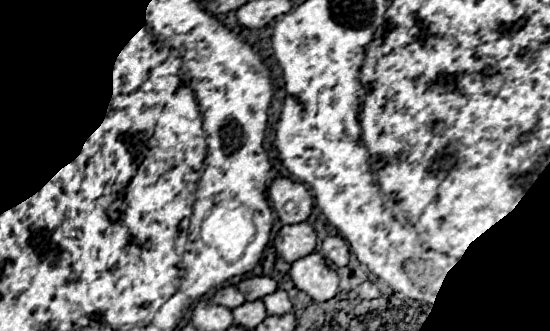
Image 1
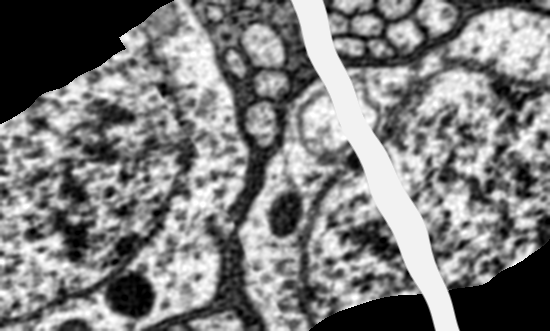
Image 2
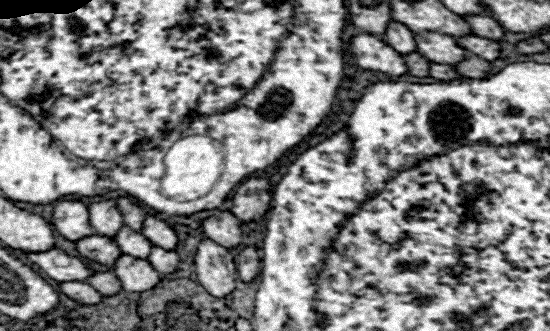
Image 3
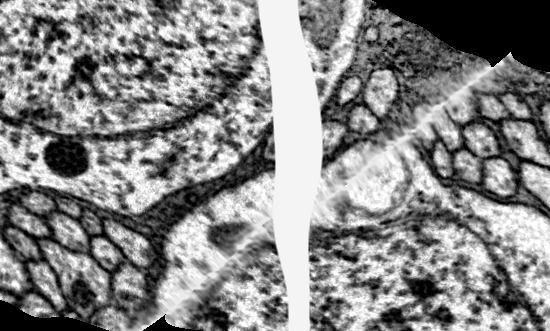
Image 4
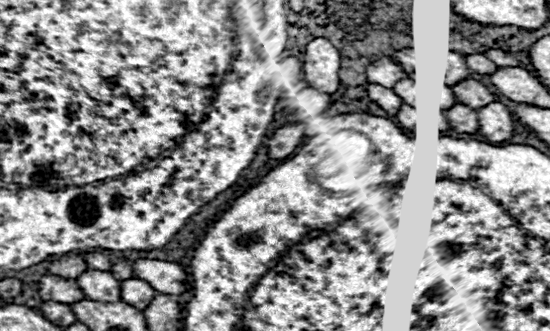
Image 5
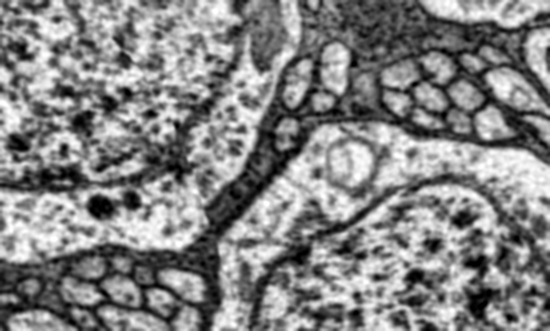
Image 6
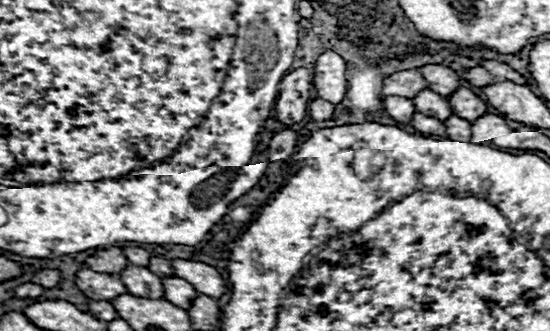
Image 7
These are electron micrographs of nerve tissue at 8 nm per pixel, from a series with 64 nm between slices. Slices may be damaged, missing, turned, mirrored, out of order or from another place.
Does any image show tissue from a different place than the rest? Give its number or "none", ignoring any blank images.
none

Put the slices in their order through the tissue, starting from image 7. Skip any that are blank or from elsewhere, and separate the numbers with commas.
7, 6, 5, 4, 3, 2, 1

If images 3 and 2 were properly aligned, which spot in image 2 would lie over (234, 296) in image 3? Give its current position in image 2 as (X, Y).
(237, 34)

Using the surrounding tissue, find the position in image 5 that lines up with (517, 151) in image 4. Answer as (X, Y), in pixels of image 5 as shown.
(504, 91)

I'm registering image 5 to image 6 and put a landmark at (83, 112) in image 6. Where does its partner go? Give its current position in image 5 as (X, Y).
(73, 102)

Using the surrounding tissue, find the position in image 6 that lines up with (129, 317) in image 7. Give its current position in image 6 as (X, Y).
(116, 327)

